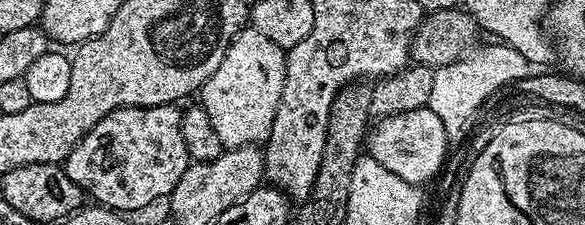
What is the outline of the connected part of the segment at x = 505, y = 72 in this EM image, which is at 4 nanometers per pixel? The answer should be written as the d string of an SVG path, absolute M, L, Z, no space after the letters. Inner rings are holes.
M503 42L491 43L485 48L477 47L460 59L434 71L434 87L430 89L427 107L431 108L434 114L438 114L438 118L442 118L442 126L446 130L449 141L463 141L470 124L468 116L475 117L485 107L483 104L492 95L495 97L502 86L515 84L523 76L529 75L528 60L522 58L518 50Z

